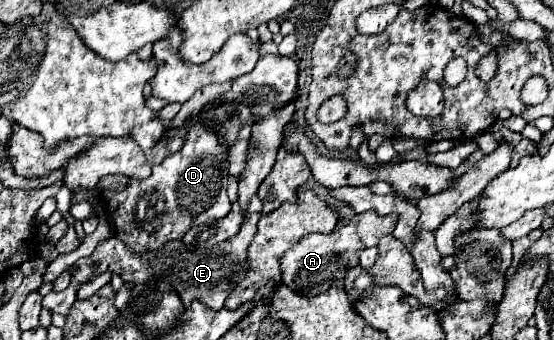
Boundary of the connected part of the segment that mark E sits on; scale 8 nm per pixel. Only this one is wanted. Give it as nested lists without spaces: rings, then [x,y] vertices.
[[[250,213],[246,217],[246,221],[242,223],[242,229],[238,235],[234,235],[232,239],[228,241],[222,241],[214,247],[202,247],[202,245],[186,245],[182,241],[168,241],[166,245],[154,249],[154,251],[144,251],[144,253],[134,253],[128,245],[124,245],[118,237],[110,237],[106,241],[100,241],[94,249],[94,253],[90,255],[94,259],[96,265],[88,267],[88,265],[82,265],[82,259],[74,265],[76,271],[72,275],[72,281],[70,285],[62,291],[62,293],[56,293],[56,291],[50,291],[42,305],[48,307],[52,313],[60,313],[60,315],[66,315],[68,309],[72,307],[72,303],[76,301],[78,297],[78,289],[92,277],[104,273],[104,271],[112,271],[116,275],[122,277],[124,283],[146,283],[148,279],[164,279],[164,281],[170,281],[176,289],[178,289],[178,295],[182,297],[182,303],[184,307],[188,307],[194,299],[200,299],[204,305],[212,307],[212,309],[220,309],[224,307],[224,301],[228,299],[228,295],[232,293],[232,289],[242,281],[242,277],[246,275],[248,271],[248,259],[246,259],[246,251],[248,251],[248,245],[256,233],[256,225],[258,225],[258,219],[262,215],[260,213]]]

